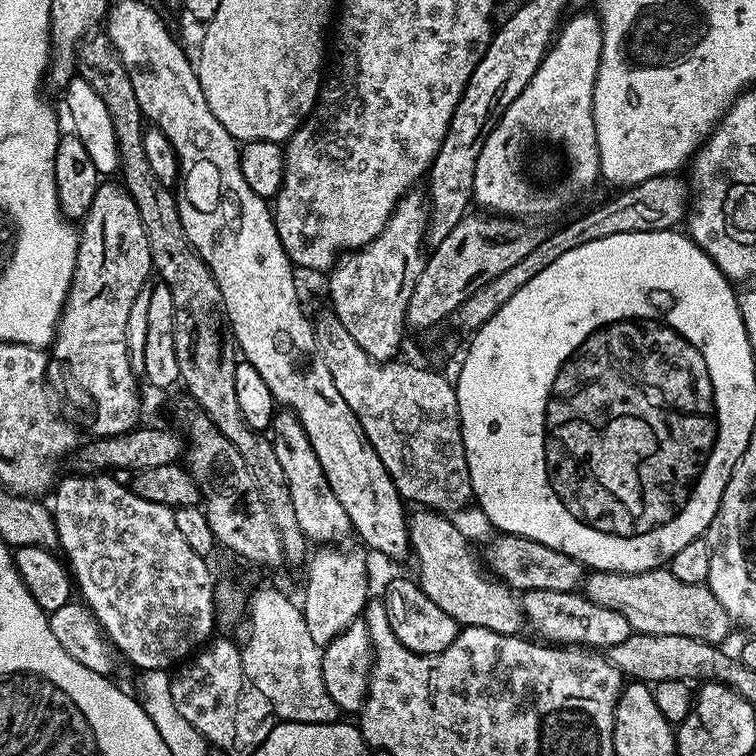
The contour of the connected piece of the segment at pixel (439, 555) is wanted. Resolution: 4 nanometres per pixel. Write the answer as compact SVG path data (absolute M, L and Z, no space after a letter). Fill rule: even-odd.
M416 510L416 513L411 513L408 516L408 546L411 559L416 559L415 579L426 598L430 598L430 602L435 602L441 610L446 610L446 614L450 614L457 624L465 628L494 630L503 636L519 636L525 631L526 621L524 609L520 606L520 596L486 571L477 549L475 552L470 541L458 534L454 522L447 515L436 510Z

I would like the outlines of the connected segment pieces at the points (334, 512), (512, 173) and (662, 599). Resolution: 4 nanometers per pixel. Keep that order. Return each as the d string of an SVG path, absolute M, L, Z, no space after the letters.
M277 411L272 418L270 439L274 454L278 454L278 462L282 462L282 470L290 486L290 498L294 501L294 515L298 518L298 526L302 526L302 534L308 541L320 546L343 541L340 539L350 532L346 510L342 510L342 502L334 498L334 490L330 490L330 482L326 482L322 462L318 462L318 454L314 454L314 446L310 446L310 438L306 438L302 422L293 412Z
M588 10L581 11L579 14L576 14L576 17L568 25L565 23L559 29L554 43L549 47L543 62L538 66L534 78L530 78L526 90L522 90L522 94L518 94L518 98L514 98L514 102L510 102L506 114L502 114L502 118L496 123L494 130L490 130L490 138L486 138L486 146L482 146L482 154L478 154L478 166L474 166L474 190L472 191L472 198L477 205L480 203L484 207L481 209L491 210L493 213L509 218L535 218L537 221L540 221L546 219L547 216L556 216L559 212L566 211L595 180L599 181L601 179L600 151L596 141L594 110L592 107L594 106L594 82L598 74L598 66L600 65L604 29L599 19L593 13L591 16L590 13L591 11Z
M667 567L651 568L645 572L598 572L589 571L582 581L582 595L590 598L590 602L598 606L606 606L606 610L618 610L626 622L630 622L633 632L642 634L682 634L686 638L698 638L707 644L723 645L724 639L732 632L734 621L726 614L726 610L718 598L709 590L707 584L691 584L674 578Z

